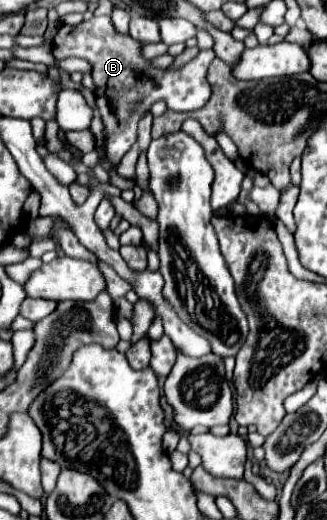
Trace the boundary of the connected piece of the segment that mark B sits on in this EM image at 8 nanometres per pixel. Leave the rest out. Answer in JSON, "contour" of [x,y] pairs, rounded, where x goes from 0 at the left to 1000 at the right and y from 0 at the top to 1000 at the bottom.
{"contour":[[[291,31],[266,42],[248,42],[211,54],[211,65],[193,73],[187,54],[162,81],[162,108],[174,115],[199,112],[260,112],[284,123],[284,158],[297,165],[297,208],[309,215],[315,238],[327,246],[327,308],[358,323],[370,304],[419,273],[419,235],[462,208],[468,196],[505,192],[523,212],[602,212],[633,200],[645,185],[645,165],[633,158],[633,127],[657,112],[651,96],[609,100],[578,123],[554,135],[480,135],[456,115],[431,112],[431,81],[370,69],[352,62],[333,31]]]}

